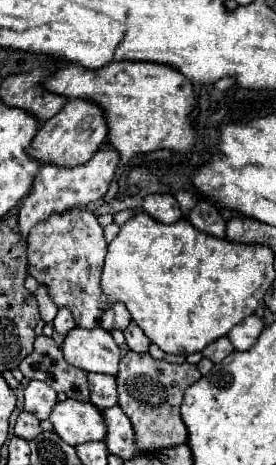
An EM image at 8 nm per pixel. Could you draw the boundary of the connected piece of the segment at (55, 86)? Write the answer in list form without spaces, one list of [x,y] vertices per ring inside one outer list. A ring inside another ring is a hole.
[[[112,62],[102,70],[86,70],[78,64],[66,64],[62,70],[58,68],[56,72],[48,74],[46,80],[42,80],[42,86],[48,92],[62,94],[68,100],[86,98],[102,108],[108,126],[106,142],[120,154],[119,167],[103,198],[105,203],[109,203],[118,193],[123,168],[132,158],[158,148],[170,148],[184,154],[194,146],[194,126],[190,122],[190,112],[196,98],[192,82],[170,66],[158,66],[152,62]]]

